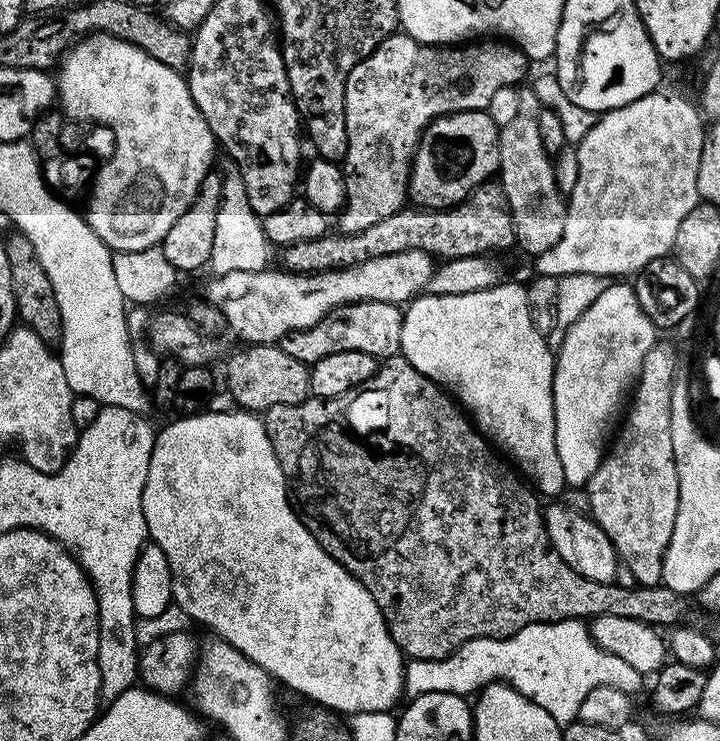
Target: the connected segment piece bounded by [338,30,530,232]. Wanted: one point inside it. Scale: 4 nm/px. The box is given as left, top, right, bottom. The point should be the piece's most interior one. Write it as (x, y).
(391, 95)

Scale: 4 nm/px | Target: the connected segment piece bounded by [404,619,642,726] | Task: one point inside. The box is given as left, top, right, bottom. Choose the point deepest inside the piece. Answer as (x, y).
(556, 665)

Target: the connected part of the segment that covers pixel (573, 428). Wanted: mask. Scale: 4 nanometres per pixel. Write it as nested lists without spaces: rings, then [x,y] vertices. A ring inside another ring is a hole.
[[[628,282],[609,283],[608,289],[599,296],[598,302],[594,302],[594,306],[590,306],[590,310],[586,310],[586,314],[582,314],[582,318],[578,318],[574,326],[570,326],[559,352],[555,353],[552,374],[556,427],[554,442],[558,446],[558,458],[562,461],[564,482],[569,489],[583,489],[594,470],[604,461],[605,451],[617,427],[618,417],[625,407],[626,397],[640,375],[646,354],[657,340],[658,329],[652,325],[650,318],[646,318],[642,306],[638,306],[635,287]]]

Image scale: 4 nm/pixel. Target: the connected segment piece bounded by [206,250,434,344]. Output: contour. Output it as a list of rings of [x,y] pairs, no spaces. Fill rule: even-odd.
[[[406,250],[402,254],[386,254],[386,258],[370,258],[352,268],[337,268],[334,276],[335,279],[340,279],[340,288],[335,288],[332,284],[324,284],[330,280],[329,273],[326,272],[301,274],[283,270],[272,271],[242,271],[225,276],[213,275],[212,281],[208,284],[207,300],[218,310],[222,310],[229,329],[233,333],[236,331],[248,344],[277,343],[288,332],[309,328],[318,322],[322,322],[322,318],[326,318],[335,308],[340,308],[343,304],[357,304],[363,300],[373,300],[387,304],[407,305],[409,301],[427,289],[434,271],[434,260],[422,250]]]

